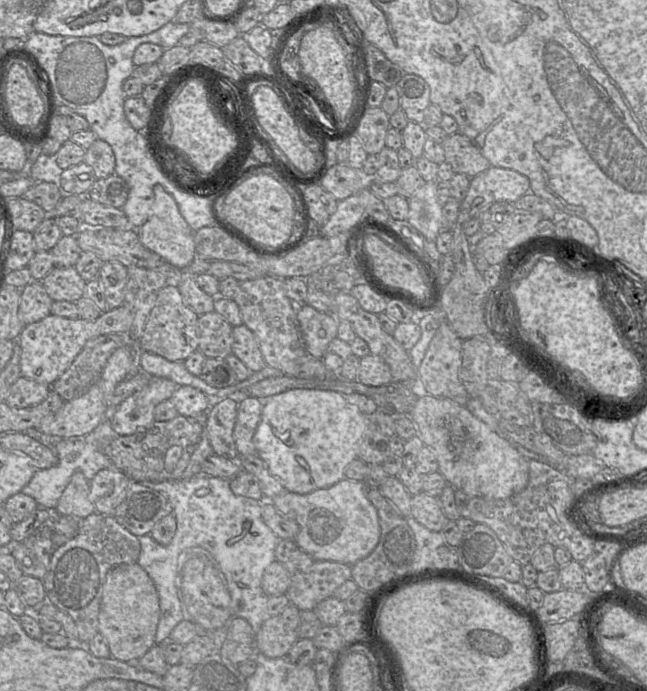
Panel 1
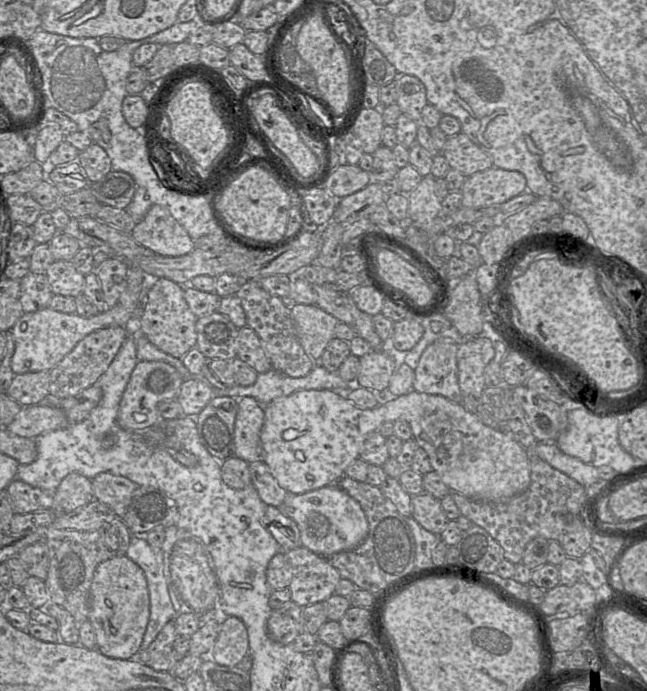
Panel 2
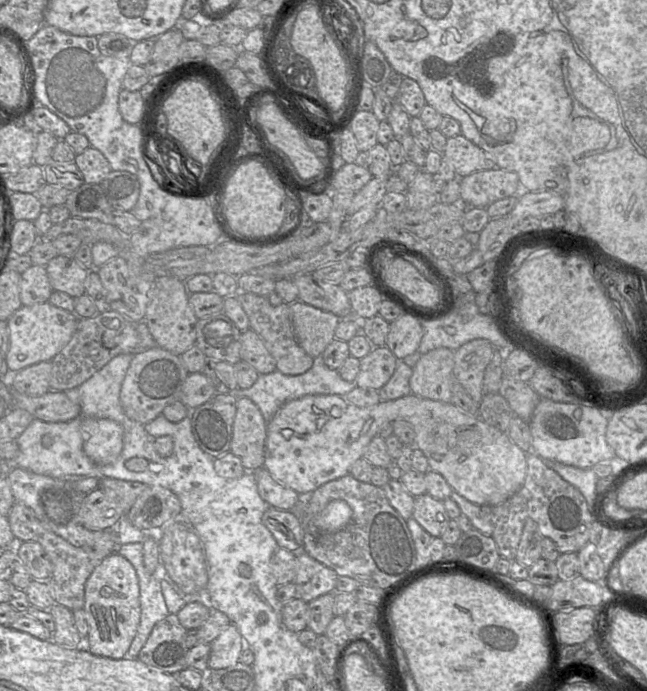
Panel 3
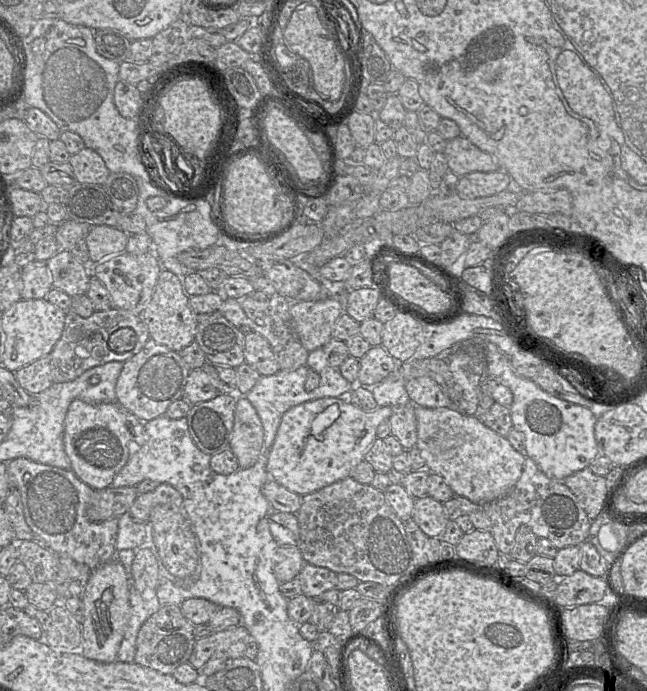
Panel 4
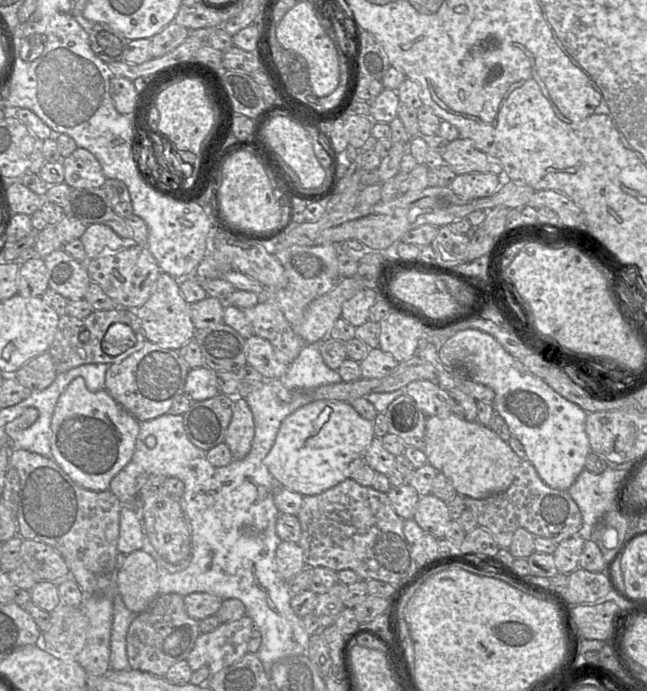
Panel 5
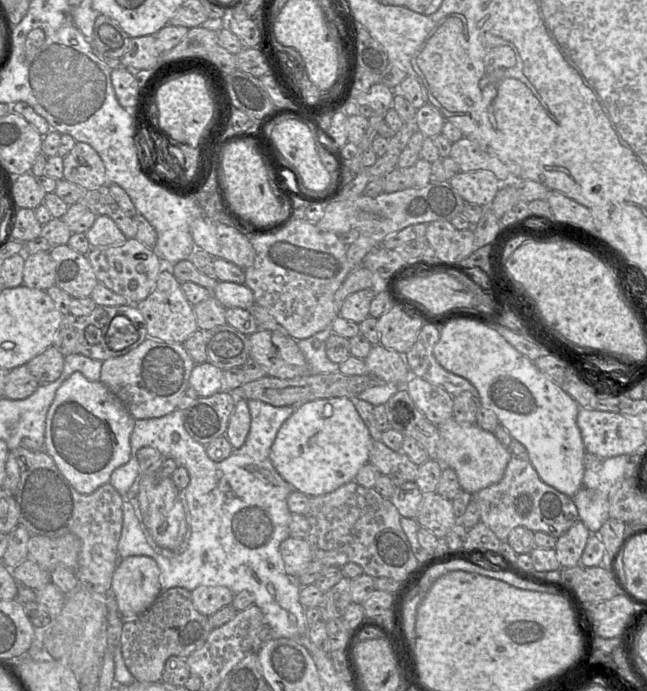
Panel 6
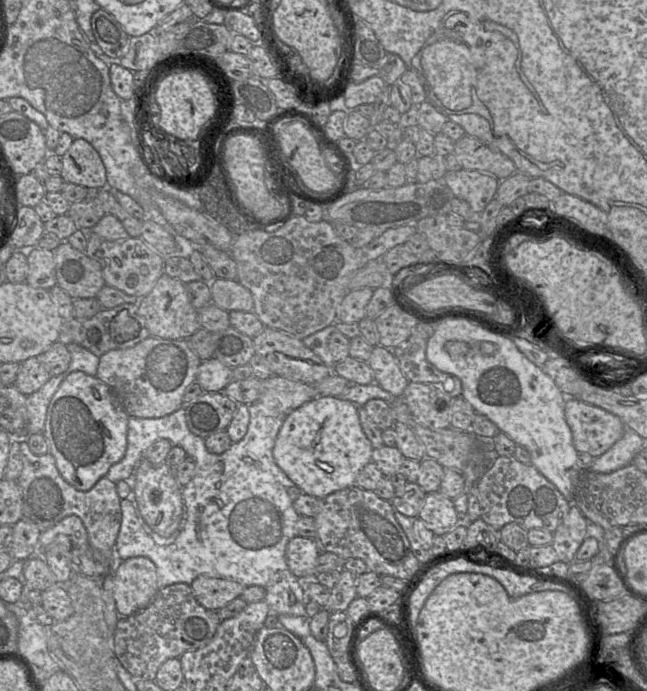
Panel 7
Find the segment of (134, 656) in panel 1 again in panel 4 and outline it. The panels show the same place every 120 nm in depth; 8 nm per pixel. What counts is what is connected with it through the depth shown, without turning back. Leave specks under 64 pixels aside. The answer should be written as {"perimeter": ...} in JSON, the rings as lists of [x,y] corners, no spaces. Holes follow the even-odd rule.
{"perimeter":[[[116,558],[91,572],[81,596],[84,603],[80,653],[101,663],[117,660],[118,651],[131,616],[130,585],[124,566]]]}

